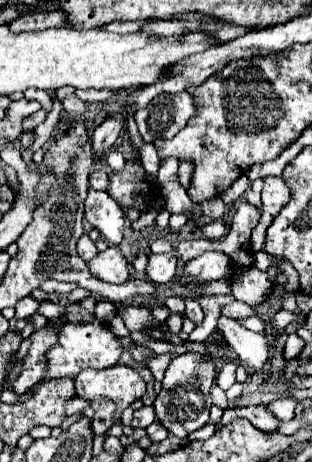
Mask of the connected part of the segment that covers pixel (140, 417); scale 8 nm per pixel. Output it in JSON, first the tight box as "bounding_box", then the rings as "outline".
{"bounding_box":[131,406,155,428],"outline":[[[143,406],[141,410],[135,410],[133,420],[131,420],[131,428],[147,428],[149,424],[155,422],[155,408],[153,406]]]}

